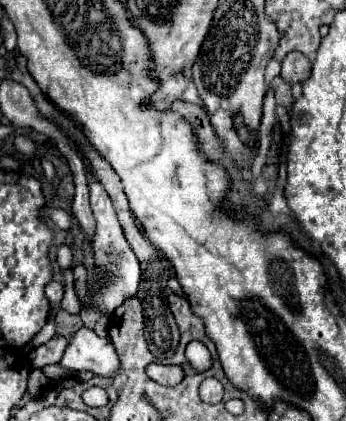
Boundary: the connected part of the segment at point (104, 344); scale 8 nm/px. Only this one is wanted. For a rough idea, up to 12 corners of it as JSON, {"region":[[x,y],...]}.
{"region":[[80,327],[60,367],[110,377],[120,361],[110,339]]}

